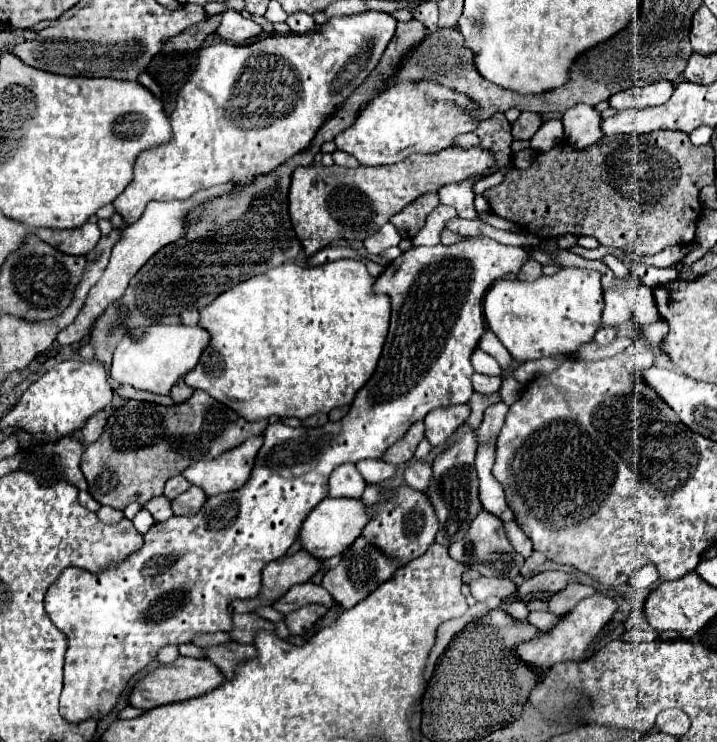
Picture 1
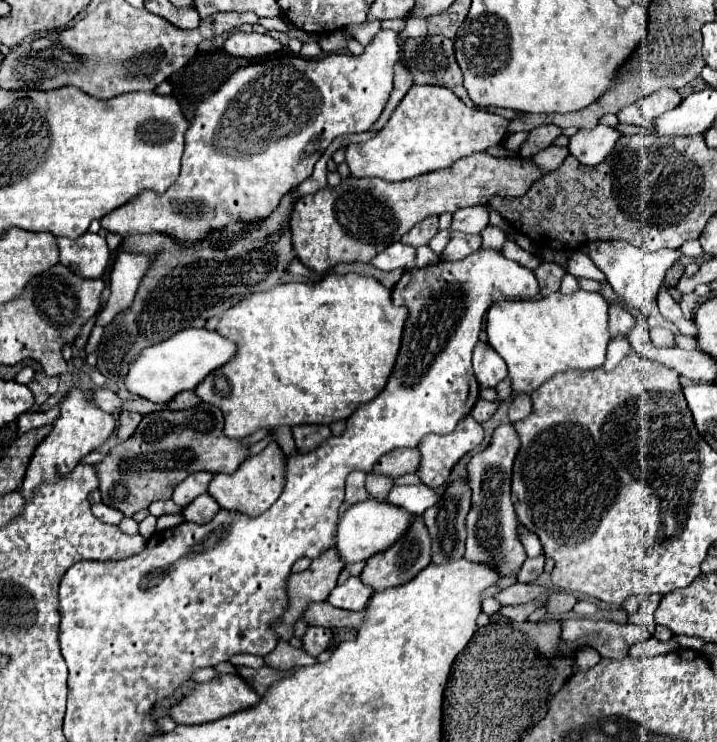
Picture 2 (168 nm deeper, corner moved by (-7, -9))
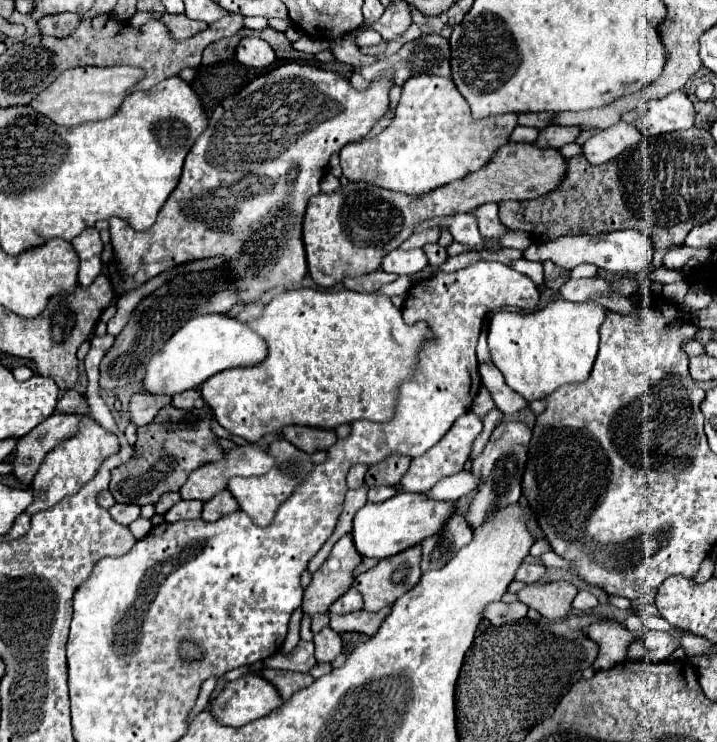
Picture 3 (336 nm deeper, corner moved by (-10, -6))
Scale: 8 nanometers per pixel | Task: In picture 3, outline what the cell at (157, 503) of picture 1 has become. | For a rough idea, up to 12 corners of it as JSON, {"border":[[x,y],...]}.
{"border":[[167,492],[155,504],[157,514],[165,514],[181,500],[179,492]]}

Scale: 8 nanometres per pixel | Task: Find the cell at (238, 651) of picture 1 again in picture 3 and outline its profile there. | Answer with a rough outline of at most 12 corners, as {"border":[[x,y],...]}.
{"border":[[261,670],[283,700],[313,682],[311,674]]}

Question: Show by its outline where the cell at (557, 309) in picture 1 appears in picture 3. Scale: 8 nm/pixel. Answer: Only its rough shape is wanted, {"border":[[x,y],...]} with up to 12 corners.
{"border":[[607,308],[495,312],[489,350],[527,402],[583,382]]}

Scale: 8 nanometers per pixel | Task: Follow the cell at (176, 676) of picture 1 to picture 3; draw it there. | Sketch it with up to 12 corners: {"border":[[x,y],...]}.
{"border":[[243,674],[209,702],[225,726],[267,716],[281,696],[257,674]]}

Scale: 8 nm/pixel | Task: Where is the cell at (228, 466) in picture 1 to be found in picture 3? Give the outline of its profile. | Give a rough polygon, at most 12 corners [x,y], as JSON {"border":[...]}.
{"border":[[283,438],[269,444],[267,474],[231,478],[227,490],[257,526],[313,468]]}

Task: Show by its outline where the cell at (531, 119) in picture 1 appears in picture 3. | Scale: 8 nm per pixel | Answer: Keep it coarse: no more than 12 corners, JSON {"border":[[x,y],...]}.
{"border":[[545,126],[535,144],[561,148],[575,142],[577,126]]}

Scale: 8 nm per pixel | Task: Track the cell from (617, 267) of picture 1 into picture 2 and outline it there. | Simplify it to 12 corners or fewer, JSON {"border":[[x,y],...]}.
{"border":[[584,253],[568,257],[568,273],[592,281],[606,275]]}

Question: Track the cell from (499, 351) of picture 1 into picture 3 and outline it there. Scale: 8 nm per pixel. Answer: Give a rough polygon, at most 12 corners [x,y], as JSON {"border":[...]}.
{"border":[[499,408],[483,418],[483,430],[493,432],[493,428],[501,422],[503,412]]}

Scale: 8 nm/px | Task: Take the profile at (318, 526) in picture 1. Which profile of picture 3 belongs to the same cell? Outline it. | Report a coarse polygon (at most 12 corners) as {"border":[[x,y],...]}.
{"border":[[399,492],[355,514],[361,556],[381,560],[423,542],[455,504]]}

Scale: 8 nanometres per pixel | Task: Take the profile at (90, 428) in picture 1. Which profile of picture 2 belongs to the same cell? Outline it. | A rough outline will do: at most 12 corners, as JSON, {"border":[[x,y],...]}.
{"border":[[120,411],[118,439],[126,441],[142,415]]}

